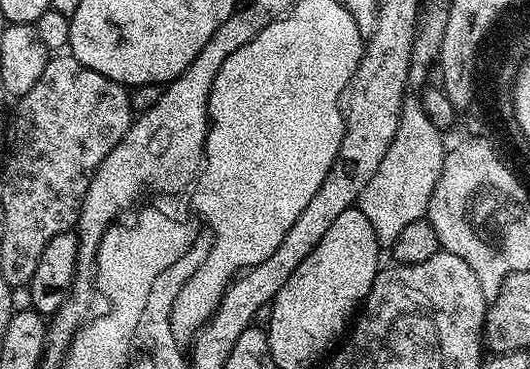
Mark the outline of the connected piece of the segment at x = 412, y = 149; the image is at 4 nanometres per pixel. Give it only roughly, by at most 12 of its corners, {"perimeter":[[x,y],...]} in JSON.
{"perimeter":[[420,98],[359,200],[383,245],[426,218],[447,150]]}

